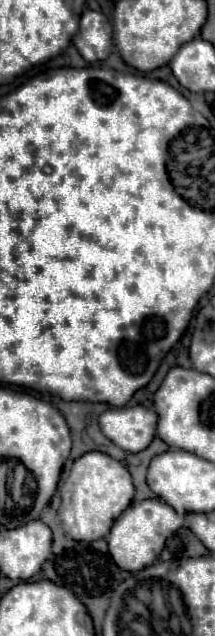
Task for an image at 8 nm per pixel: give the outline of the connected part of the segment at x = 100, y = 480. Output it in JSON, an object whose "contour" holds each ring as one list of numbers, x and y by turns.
{"contour":[[100,451,84,453,80,459,74,461,70,483,72,483,72,491,68,497,70,503,66,503,60,513,64,531,74,541,98,541,106,537,110,533,112,523,130,505,134,497,134,485,128,469,120,461]]}

